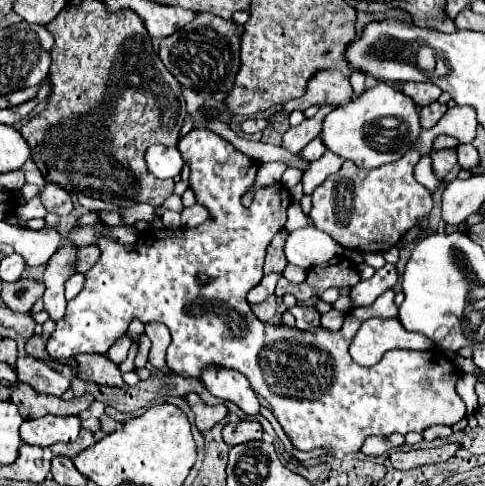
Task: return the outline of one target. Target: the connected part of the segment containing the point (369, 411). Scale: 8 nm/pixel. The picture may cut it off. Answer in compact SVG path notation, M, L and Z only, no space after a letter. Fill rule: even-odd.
M190 130L180 142L178 142L178 150L182 154L182 158L190 164L190 188L196 194L198 204L206 206L210 212L210 220L206 220L200 228L190 228L190 230L144 230L138 234L138 240L134 246L122 246L122 244L116 244L108 238L98 238L98 246L102 250L102 256L100 260L92 266L90 272L86 272L86 284L82 288L82 292L68 302L68 310L64 314L62 320L58 320L56 324L56 330L54 334L50 336L48 340L48 354L52 358L70 358L70 356L76 356L76 354L84 354L84 352L96 352L96 354L106 354L108 348L116 342L116 338L124 336L128 332L128 324L134 320L134 318L140 318L142 322L162 322L170 328L170 334L172 334L172 344L168 346L168 352L166 352L166 366L172 370L172 372L184 372L184 376L192 376L192 378L200 378L200 370L208 364L218 364L218 366L226 366L226 368L234 368L234 370L240 370L248 380L250 380L250 386L252 390L256 392L258 400L262 406L270 408L278 422L282 424L286 436L290 438L290 442L298 448L298 450L314 450L314 448L322 448L322 450L330 450L332 454L336 456L344 456L344 454L350 454L350 452L358 452L364 444L364 440L372 434L376 436L390 436L394 432L400 432L400 434L406 434L406 432L422 432L424 428L432 426L432 424L456 424L458 420L462 420L466 416L466 406L462 402L462 398L458 396L456 392L456 380L460 378L460 370L452 364L450 358L446 358L444 354L440 352L410 352L410 350L394 350L394 352L388 352L376 366L370 366L370 368L364 368L360 364L356 364L352 358L350 358L350 352L348 352L348 346L352 342L352 338L356 336L360 324L368 318L394 318L398 316L398 308L394 304L394 290L386 290L382 296L376 298L374 304L370 306L360 306L360 308L354 308L350 312L346 312L346 320L344 320L344 326L336 332L332 330L326 330L322 326L318 326L316 330L298 330L298 328L290 328L290 326L270 326L270 324L264 324L256 318L256 314L252 312L248 300L246 300L246 294L262 280L262 266L264 266L264 256L266 256L266 248L270 246L272 238L284 228L286 224L286 210L288 210L288 204L290 204L290 192L284 188L284 184L276 184L276 186L266 186L266 188L260 188L254 196L254 202L250 208L244 208L240 198L242 194L246 192L246 188L252 188L254 184L254 178L256 178L256 166L258 162L244 156L242 152L238 152L230 142L226 142L224 138L220 138L218 134L214 134L212 130ZM200 274L206 274L208 276L208 282L206 284L200 284L198 276ZM424 382L432 382L430 388L424 388Z

